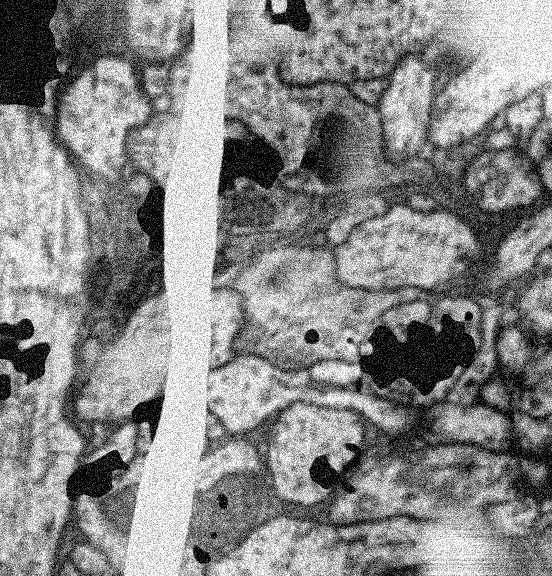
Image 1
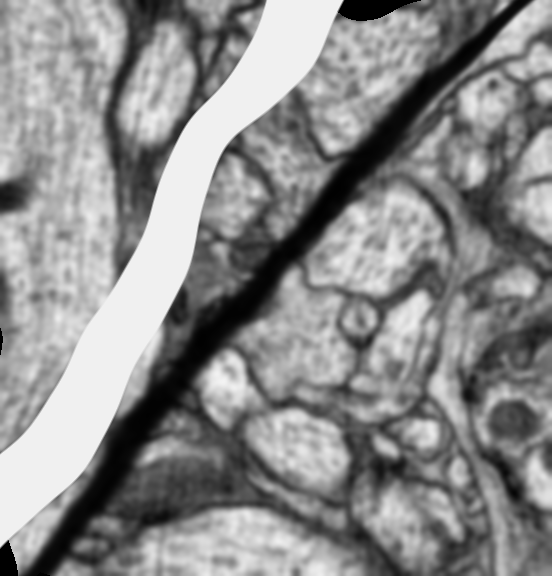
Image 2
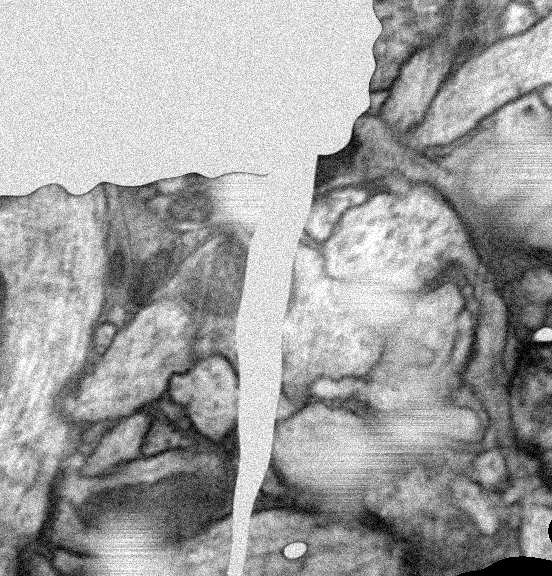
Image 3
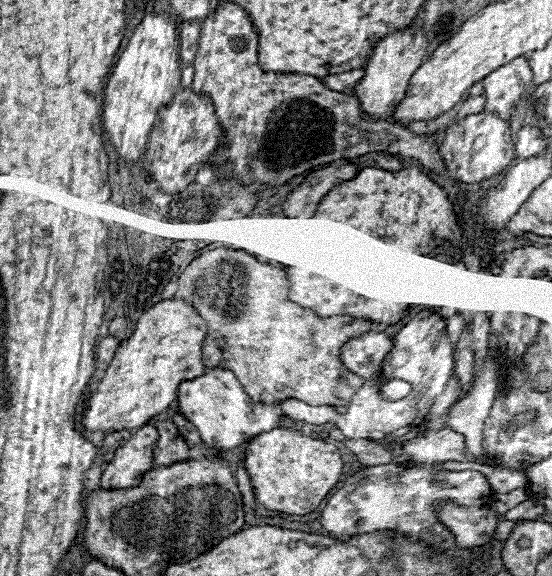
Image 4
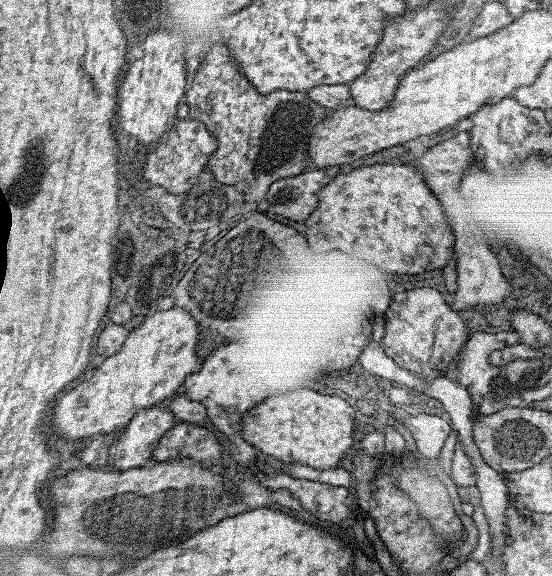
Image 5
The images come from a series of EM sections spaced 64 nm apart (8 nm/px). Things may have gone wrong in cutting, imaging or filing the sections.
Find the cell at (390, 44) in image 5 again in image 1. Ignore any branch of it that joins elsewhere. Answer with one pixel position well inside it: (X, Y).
(404, 119)

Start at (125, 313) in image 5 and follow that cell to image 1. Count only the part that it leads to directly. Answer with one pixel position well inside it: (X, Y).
(105, 330)

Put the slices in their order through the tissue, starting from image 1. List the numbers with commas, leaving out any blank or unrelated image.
1, 4, 3, 2, 5

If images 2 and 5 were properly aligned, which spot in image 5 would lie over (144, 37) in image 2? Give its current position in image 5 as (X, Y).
(138, 54)

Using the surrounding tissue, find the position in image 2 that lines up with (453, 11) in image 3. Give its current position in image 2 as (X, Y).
(452, 22)

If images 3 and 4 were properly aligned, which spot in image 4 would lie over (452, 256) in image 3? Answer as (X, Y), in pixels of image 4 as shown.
(444, 234)

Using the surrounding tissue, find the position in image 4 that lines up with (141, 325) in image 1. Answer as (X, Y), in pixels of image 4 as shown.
(153, 327)

